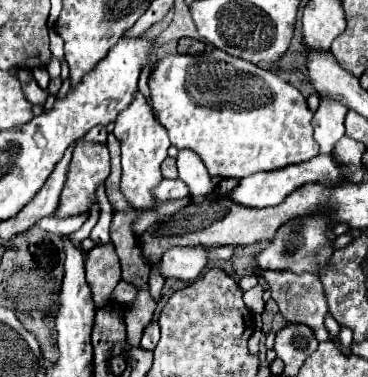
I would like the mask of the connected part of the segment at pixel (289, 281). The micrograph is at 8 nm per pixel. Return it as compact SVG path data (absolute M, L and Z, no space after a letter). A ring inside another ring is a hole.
M256 266L252 268L256 276L262 276L266 280L266 286L272 292L272 298L276 300L280 314L284 316L286 322L292 324L306 324L312 328L314 336L318 342L328 340L328 330L324 326L324 316L328 312L326 306L326 298L324 298L324 290L322 290L322 282L318 276L314 274L292 274L292 272L274 272L274 270L258 270Z

